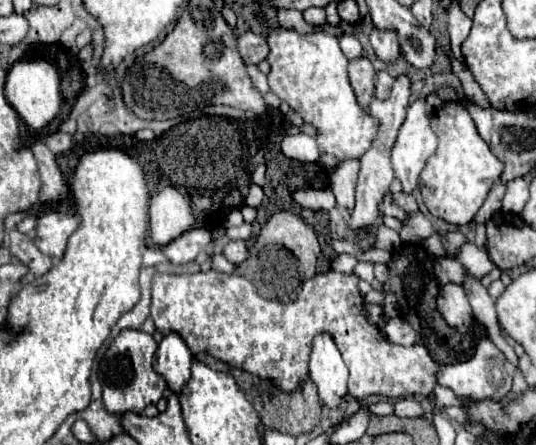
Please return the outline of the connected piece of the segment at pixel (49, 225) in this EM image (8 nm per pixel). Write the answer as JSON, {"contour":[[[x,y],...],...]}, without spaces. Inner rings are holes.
{"contour":[[[47,211],[37,217],[35,245],[41,249],[41,253],[61,259],[67,239],[77,229],[77,225],[79,221],[73,215],[61,211]]]}

